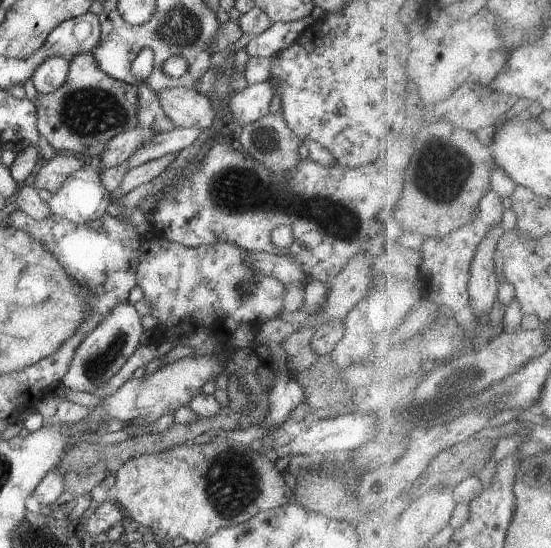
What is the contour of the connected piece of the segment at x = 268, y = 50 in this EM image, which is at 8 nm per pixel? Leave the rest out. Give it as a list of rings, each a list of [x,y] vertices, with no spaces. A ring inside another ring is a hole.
[[[308,16],[295,22],[274,22],[260,35],[253,36],[245,45],[249,57],[271,58],[275,53],[292,45],[301,33],[309,25],[315,22],[312,16]]]

